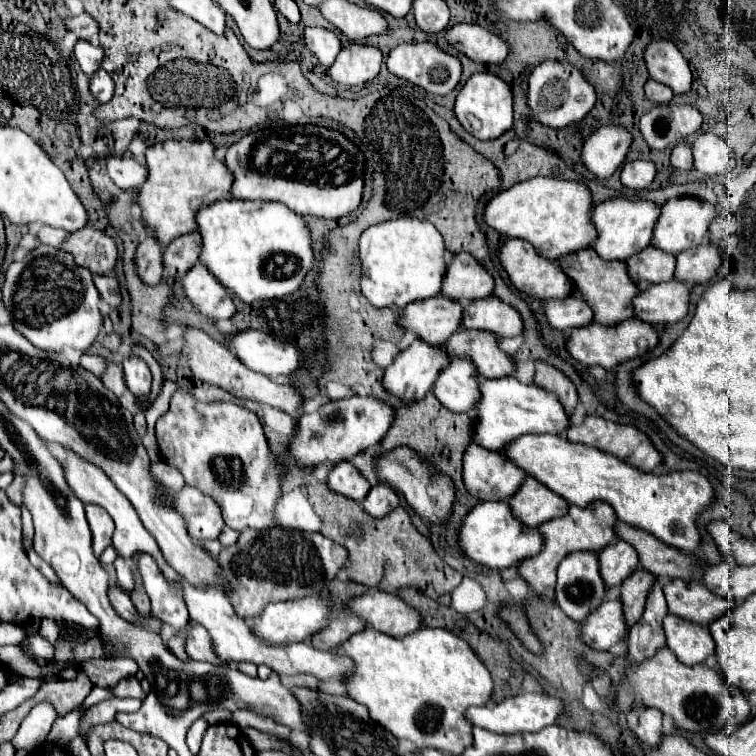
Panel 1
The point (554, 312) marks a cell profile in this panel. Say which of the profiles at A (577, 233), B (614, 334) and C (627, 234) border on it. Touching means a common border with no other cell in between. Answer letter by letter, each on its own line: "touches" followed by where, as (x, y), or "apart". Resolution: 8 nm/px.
A: apart
B: touches (579, 326)
C: apart

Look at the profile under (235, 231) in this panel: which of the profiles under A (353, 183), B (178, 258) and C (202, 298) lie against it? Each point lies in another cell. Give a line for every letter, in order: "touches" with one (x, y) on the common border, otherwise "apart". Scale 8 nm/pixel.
A: touches (270, 201)
B: touches (200, 245)
C: touches (215, 277)

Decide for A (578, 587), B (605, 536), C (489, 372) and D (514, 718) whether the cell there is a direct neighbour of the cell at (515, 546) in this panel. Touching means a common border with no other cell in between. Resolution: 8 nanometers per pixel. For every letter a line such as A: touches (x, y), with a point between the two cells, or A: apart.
A: apart
B: touches (539, 551)
C: apart
D: apart

